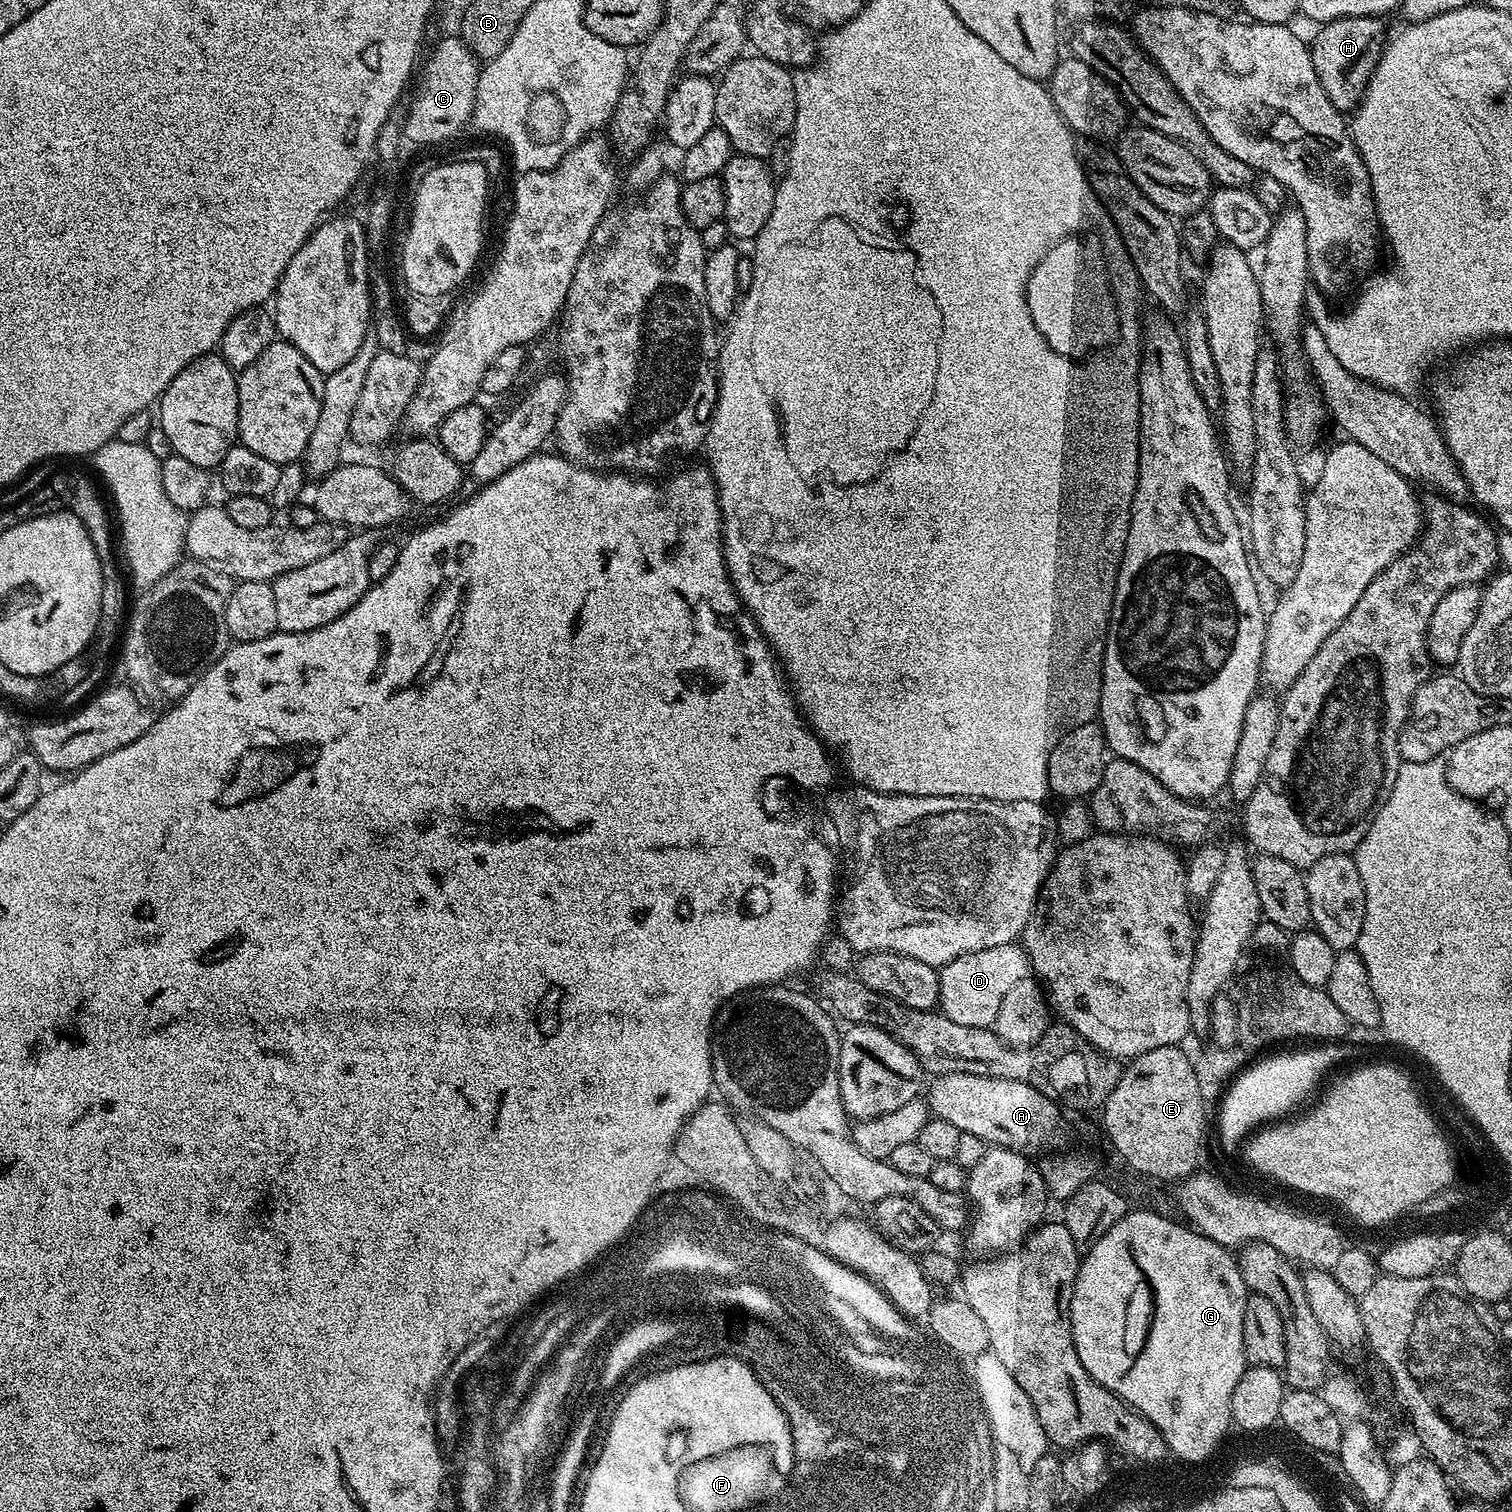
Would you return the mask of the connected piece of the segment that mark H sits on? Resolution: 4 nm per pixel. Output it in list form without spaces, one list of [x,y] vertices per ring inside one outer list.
[[[1351,16],[1331,20],[1329,24],[1319,25],[1317,34],[1310,40],[1310,51],[1318,82],[1326,90],[1326,98],[1337,110],[1351,113],[1364,96],[1368,79],[1380,61],[1386,43],[1385,21],[1378,16]]]

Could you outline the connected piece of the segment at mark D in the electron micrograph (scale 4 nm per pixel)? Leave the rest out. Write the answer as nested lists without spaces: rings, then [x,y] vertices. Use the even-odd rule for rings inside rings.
[[[1016,942],[959,956],[939,969],[939,1009],[962,1026],[993,1027],[1005,995],[1018,981],[1029,977],[1030,971],[1028,953]]]

